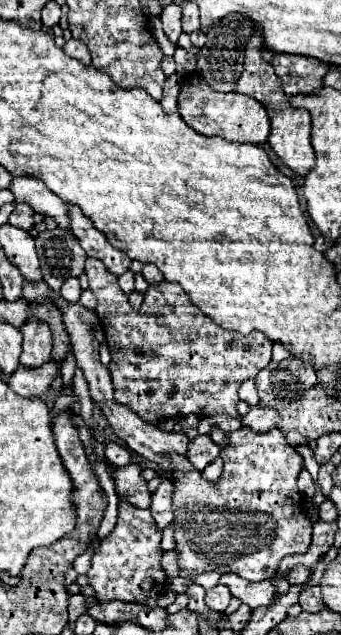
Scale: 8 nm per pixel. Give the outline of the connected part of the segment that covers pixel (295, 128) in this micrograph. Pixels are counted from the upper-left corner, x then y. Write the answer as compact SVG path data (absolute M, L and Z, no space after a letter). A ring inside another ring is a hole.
M257 27L255 33L251 35L247 47L245 47L245 69L243 69L243 75L237 81L235 91L249 95L249 97L257 99L259 103L263 103L263 107L267 109L269 119L271 119L269 145L273 147L273 151L281 157L281 161L287 167L291 167L297 175L305 177L313 169L313 163L315 163L315 151L313 151L313 145L311 145L311 115L309 115L307 109L295 109L295 107L289 105L287 95L281 89L279 75L275 73L273 65L263 59L263 49L265 49L263 33Z

